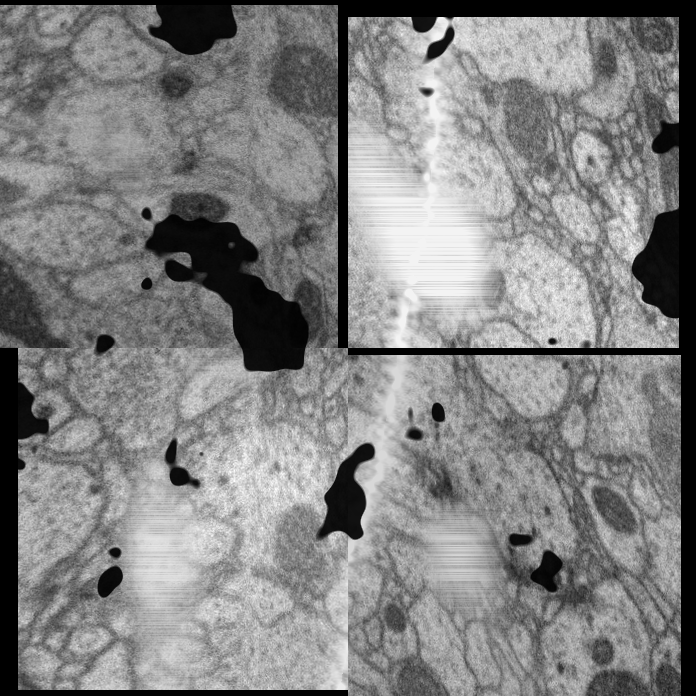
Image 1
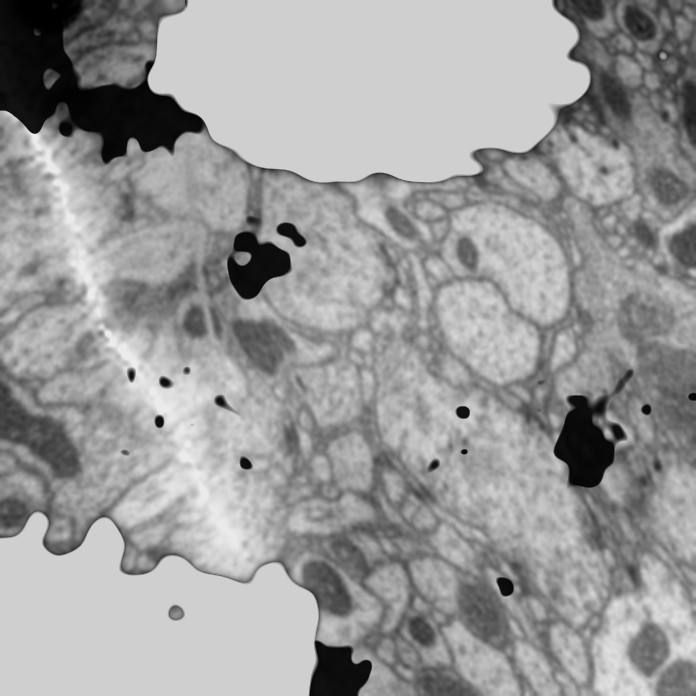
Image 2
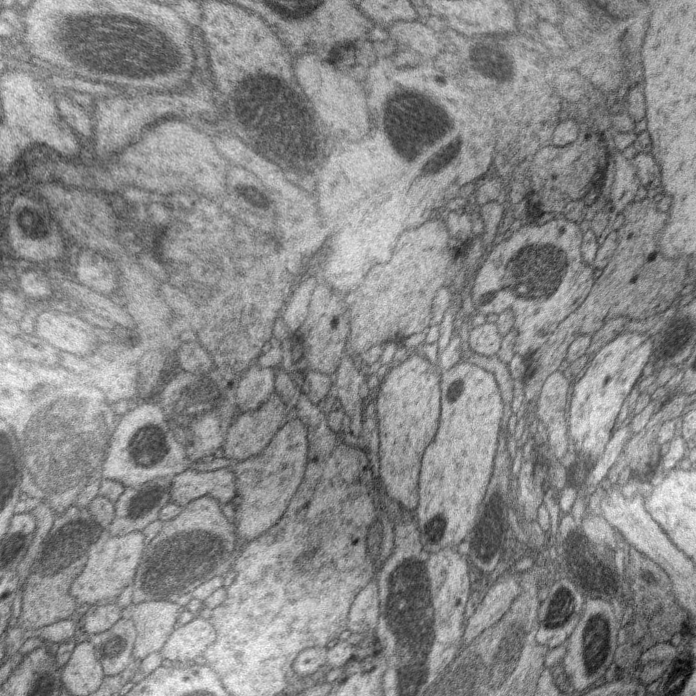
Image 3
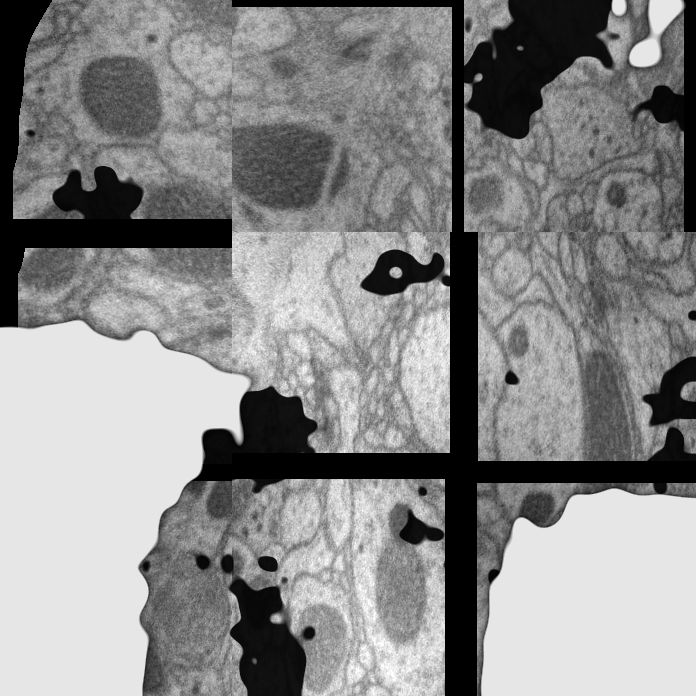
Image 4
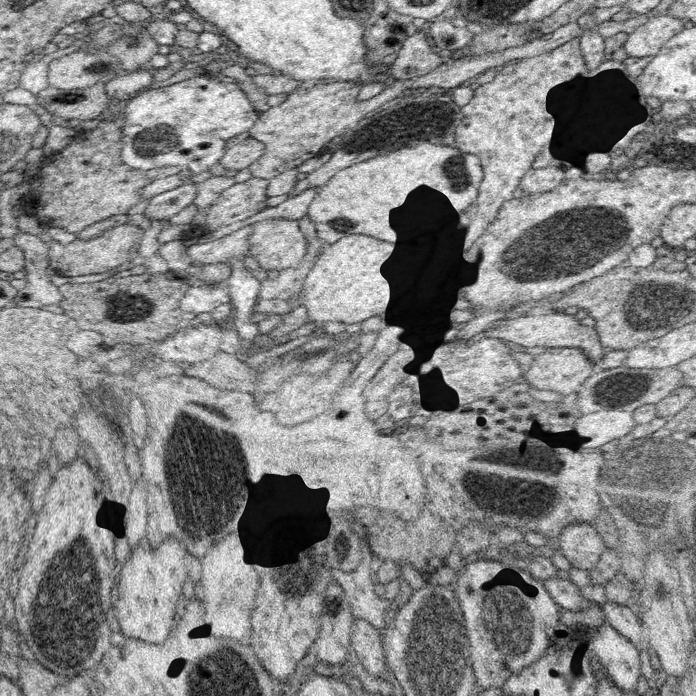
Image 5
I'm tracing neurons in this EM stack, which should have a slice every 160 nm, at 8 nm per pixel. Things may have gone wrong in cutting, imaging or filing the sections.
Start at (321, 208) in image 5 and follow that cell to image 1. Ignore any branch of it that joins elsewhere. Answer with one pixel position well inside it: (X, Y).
(524, 280)

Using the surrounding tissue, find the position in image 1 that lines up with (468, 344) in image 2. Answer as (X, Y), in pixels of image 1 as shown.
(479, 362)

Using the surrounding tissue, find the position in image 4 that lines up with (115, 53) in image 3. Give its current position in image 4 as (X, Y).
(66, 286)

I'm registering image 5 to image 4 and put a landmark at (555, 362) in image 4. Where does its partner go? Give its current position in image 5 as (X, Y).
(354, 180)

